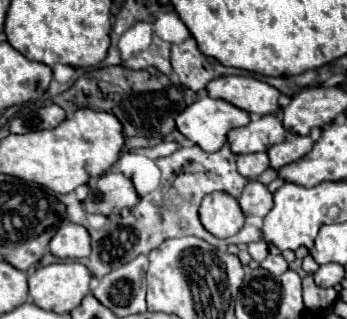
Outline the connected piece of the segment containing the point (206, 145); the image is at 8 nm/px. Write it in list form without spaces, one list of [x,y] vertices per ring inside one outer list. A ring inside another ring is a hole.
[[[202,97],[176,117],[178,131],[204,151],[218,151],[234,127],[250,123],[250,115],[228,101]]]

